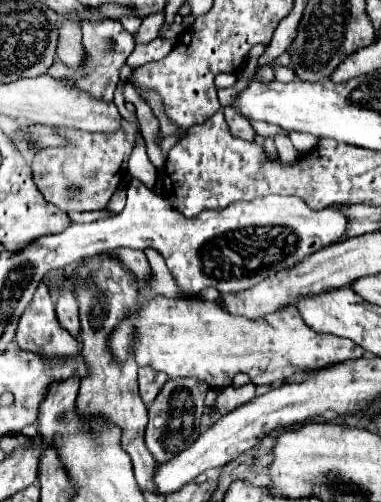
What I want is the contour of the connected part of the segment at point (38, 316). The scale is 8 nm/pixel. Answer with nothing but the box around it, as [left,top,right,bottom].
[16,284,80,358]

